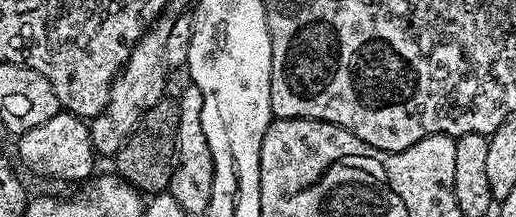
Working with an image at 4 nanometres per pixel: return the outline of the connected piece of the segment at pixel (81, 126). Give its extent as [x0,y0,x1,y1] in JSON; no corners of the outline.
[16,110,96,183]

